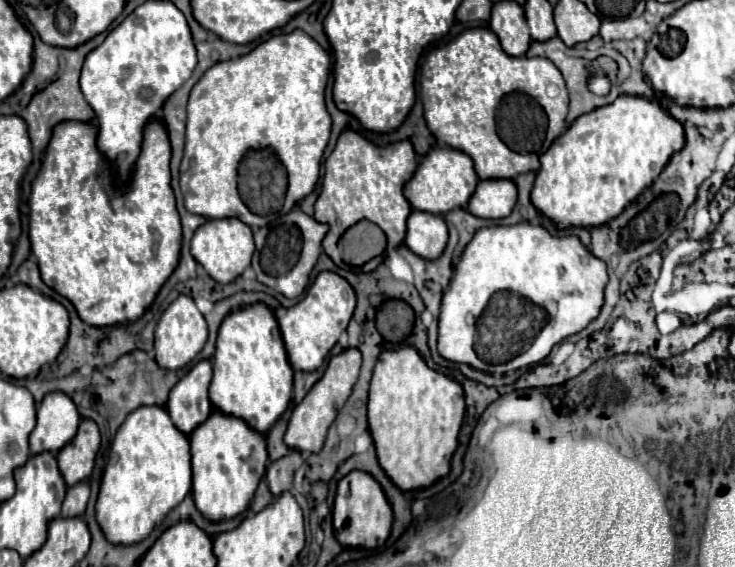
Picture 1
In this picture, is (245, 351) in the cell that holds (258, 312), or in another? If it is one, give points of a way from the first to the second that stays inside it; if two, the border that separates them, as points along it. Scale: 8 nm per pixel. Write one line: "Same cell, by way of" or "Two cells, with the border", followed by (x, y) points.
Same cell, by way of (254, 329), (247, 346)

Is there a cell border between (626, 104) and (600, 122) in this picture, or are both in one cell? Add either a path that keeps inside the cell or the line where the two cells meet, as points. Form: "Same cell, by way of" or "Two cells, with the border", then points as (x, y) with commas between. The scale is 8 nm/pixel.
Same cell, by way of (614, 116)

